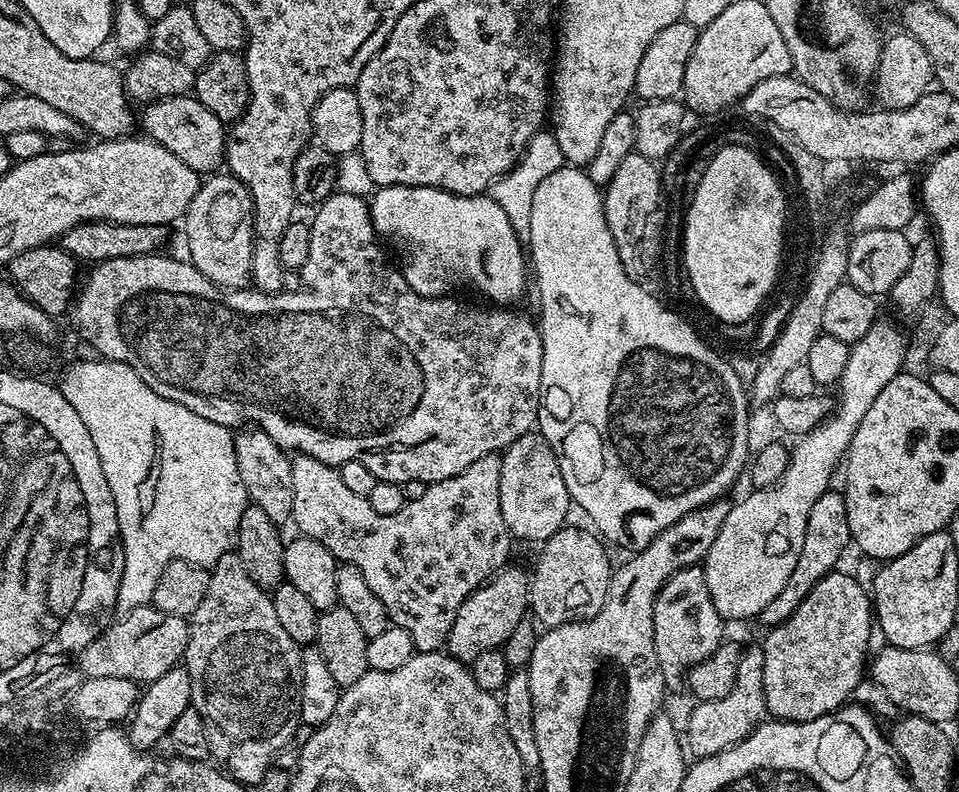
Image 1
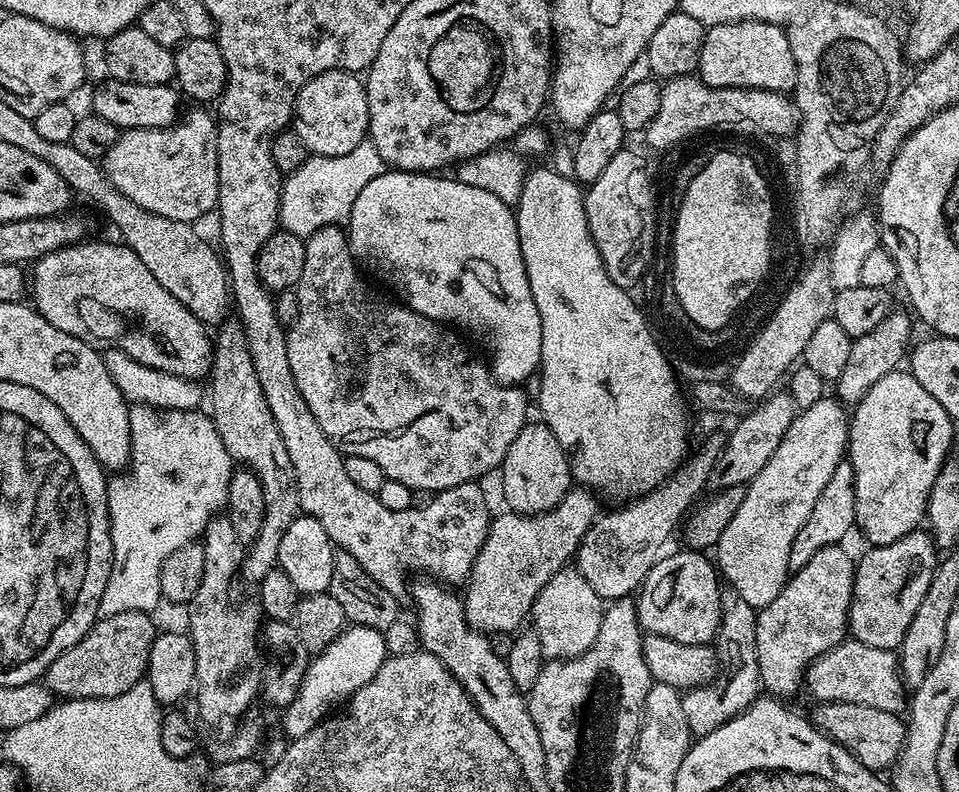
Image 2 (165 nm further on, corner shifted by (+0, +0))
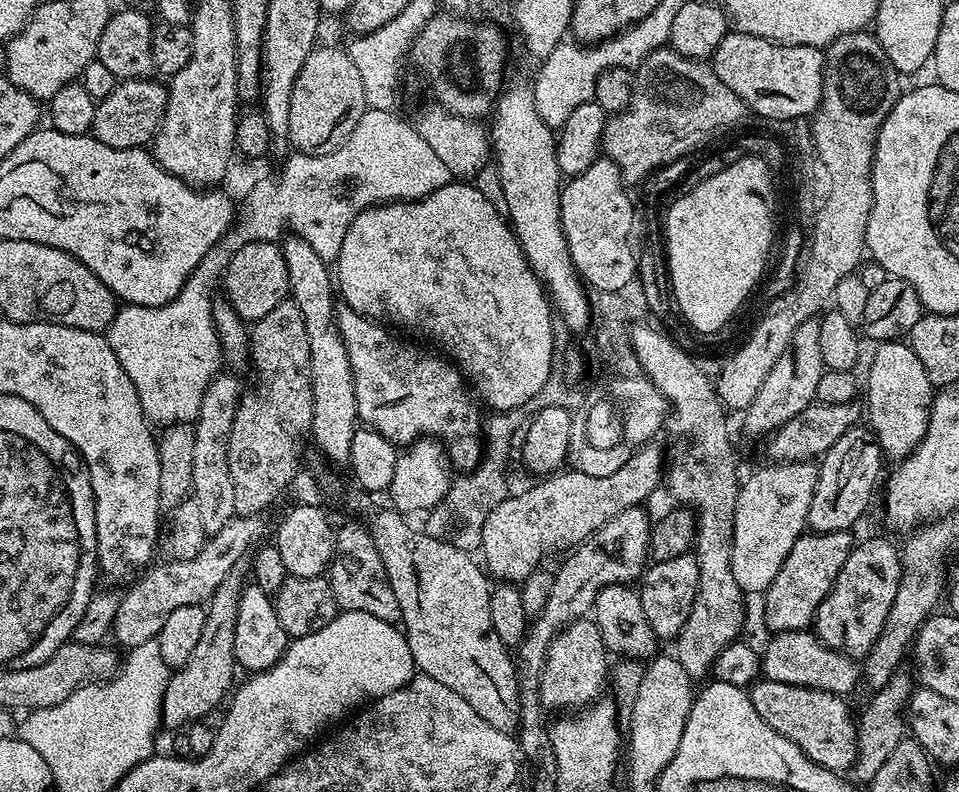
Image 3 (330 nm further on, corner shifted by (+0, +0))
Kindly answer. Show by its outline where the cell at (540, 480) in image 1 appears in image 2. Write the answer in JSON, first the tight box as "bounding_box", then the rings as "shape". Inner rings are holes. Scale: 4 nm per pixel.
{"bounding_box":[498,422,574,516],"shape":[[[542,422],[525,424],[518,438],[510,442],[510,450],[506,450],[506,458],[498,469],[499,476],[507,507],[522,516],[543,516],[562,502],[574,484],[567,454]]]}

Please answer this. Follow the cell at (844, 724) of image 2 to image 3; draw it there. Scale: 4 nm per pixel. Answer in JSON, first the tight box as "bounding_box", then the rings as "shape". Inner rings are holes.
{"bounding_box":[747,678,858,774],"shape":[[[760,678],[747,689],[750,702],[758,714],[770,725],[778,734],[790,738],[794,746],[806,754],[818,766],[822,766],[831,772],[841,774],[847,773],[856,760],[856,727],[858,720],[855,715],[848,713],[848,700],[842,696],[835,696],[833,692],[826,690],[814,690],[806,686],[790,686],[786,682],[774,682]]]}

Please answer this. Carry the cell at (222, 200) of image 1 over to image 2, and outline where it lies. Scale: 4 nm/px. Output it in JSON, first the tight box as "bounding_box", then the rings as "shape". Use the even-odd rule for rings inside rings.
{"bounding_box":[210,314,301,586],"shape":[[[232,314],[219,325],[214,336],[212,350],[212,366],[210,381],[210,415],[218,430],[218,438],[222,438],[222,446],[232,456],[237,465],[254,473],[262,484],[266,498],[266,514],[262,518],[262,530],[258,530],[258,538],[247,545],[243,564],[240,565],[239,579],[252,586],[259,586],[262,578],[277,567],[278,545],[289,528],[301,515],[300,499],[296,493],[294,466],[290,463],[290,454],[286,454],[286,442],[282,434],[278,434],[278,422],[274,422],[274,414],[270,414],[270,406],[266,406],[266,398],[262,394],[262,386],[258,386],[258,374],[254,370],[254,362],[250,358],[250,350],[246,342],[246,334],[242,330],[240,317]]]}

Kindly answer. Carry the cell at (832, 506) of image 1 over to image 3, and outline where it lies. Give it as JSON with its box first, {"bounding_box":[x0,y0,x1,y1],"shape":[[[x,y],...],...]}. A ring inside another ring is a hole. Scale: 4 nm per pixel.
{"bounding_box":[807,426,880,532],"shape":[[[857,426],[846,430],[846,434],[842,434],[842,438],[838,438],[838,442],[834,442],[834,446],[830,446],[830,450],[819,461],[807,527],[814,532],[846,532],[855,529],[855,524],[863,518],[872,500],[872,491],[880,476],[880,460],[880,444],[871,427]]]}

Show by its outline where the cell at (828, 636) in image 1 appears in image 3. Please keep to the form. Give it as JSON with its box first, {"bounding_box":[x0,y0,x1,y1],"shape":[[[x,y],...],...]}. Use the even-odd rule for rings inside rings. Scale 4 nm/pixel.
{"bounding_box":[763,530,854,633],"shape":[[[834,530],[833,532],[805,531],[790,546],[790,554],[786,554],[786,562],[782,562],[782,570],[774,574],[774,582],[770,582],[767,592],[763,593],[764,620],[772,627],[773,633],[790,630],[808,630],[813,627],[818,606],[830,594],[834,582],[838,578],[838,570],[852,552],[854,547],[853,533]]]}

